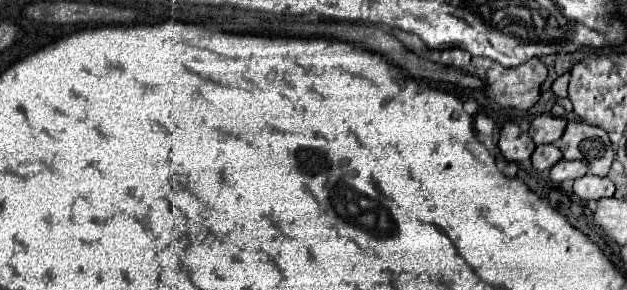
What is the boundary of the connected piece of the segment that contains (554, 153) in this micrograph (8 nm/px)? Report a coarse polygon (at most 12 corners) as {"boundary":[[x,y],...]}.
{"boundary":[[539,145],[531,157],[533,169],[547,171],[563,155],[557,145]]}

